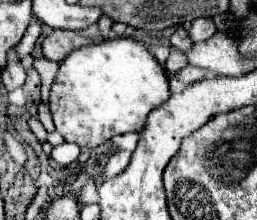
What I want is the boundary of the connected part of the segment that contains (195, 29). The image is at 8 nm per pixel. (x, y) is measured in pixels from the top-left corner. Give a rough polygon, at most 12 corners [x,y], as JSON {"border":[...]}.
{"border":[[212,19],[192,21],[188,33],[195,43],[216,33]]}

